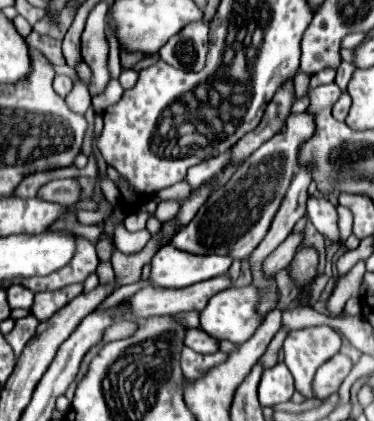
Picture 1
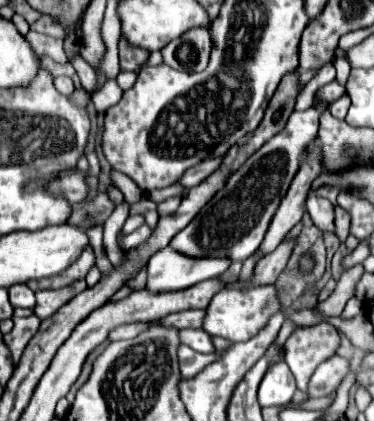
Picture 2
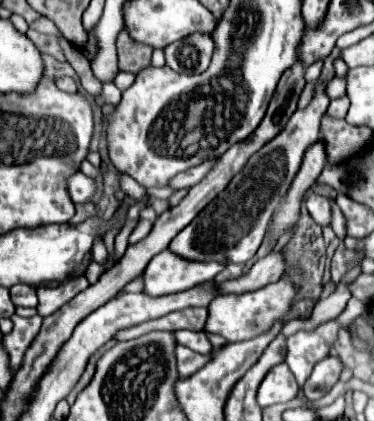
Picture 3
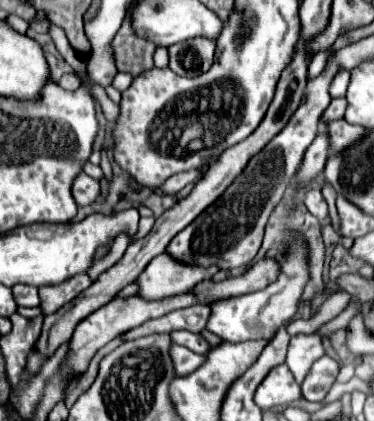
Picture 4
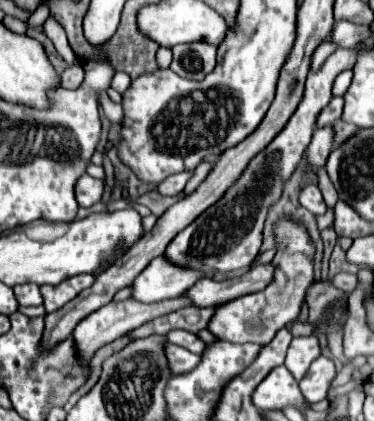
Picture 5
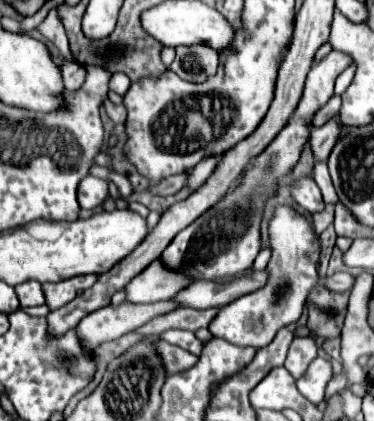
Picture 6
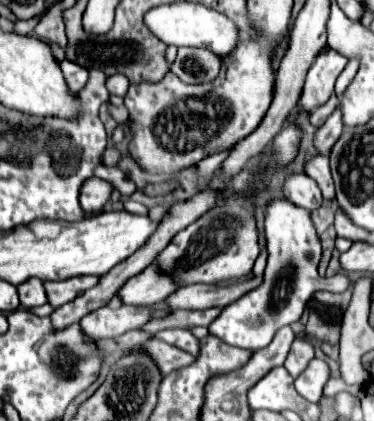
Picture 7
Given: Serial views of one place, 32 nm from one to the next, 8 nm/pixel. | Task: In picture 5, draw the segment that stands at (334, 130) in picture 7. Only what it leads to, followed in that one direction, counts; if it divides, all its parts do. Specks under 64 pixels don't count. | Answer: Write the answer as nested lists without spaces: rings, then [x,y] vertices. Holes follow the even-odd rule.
[[[324,126],[324,128],[316,128],[312,134],[312,142],[308,146],[308,160],[312,164],[312,168],[318,168],[320,164],[326,164],[330,152],[334,146],[334,128]]]

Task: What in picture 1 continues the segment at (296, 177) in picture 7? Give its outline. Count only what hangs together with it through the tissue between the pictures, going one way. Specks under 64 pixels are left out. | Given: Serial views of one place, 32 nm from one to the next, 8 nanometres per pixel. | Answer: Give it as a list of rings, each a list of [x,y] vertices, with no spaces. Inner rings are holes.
[[[310,198],[308,204],[308,218],[312,220],[312,224],[316,226],[316,230],[330,238],[330,240],[338,240],[338,226],[336,226],[336,208],[334,204],[330,204],[326,198]]]

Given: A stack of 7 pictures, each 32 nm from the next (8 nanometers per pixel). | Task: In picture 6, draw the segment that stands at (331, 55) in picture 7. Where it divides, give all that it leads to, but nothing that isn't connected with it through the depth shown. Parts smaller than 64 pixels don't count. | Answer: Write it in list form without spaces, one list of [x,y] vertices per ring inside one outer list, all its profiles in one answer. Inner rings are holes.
[[[332,50],[328,56],[324,56],[310,68],[298,108],[294,110],[292,118],[282,128],[282,132],[272,140],[272,144],[268,144],[268,148],[254,160],[252,168],[246,172],[242,180],[242,186],[230,190],[216,206],[204,212],[188,228],[178,232],[174,240],[168,244],[168,248],[162,252],[160,260],[168,270],[186,274],[194,282],[232,278],[252,268],[254,258],[260,252],[260,212],[264,208],[264,200],[274,194],[276,178],[288,174],[292,166],[298,162],[302,146],[308,138],[306,124],[310,122],[312,114],[330,100],[330,96],[334,94],[334,80],[350,62],[352,62],[350,56]]]

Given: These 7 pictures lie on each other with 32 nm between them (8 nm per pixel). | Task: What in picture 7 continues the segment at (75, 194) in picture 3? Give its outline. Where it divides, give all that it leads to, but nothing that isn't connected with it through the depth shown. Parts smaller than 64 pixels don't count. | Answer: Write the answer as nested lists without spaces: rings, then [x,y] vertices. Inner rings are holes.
[[[92,178],[84,182],[84,188],[80,190],[80,204],[86,212],[102,212],[104,204],[110,200],[114,192],[114,186],[106,180]]]

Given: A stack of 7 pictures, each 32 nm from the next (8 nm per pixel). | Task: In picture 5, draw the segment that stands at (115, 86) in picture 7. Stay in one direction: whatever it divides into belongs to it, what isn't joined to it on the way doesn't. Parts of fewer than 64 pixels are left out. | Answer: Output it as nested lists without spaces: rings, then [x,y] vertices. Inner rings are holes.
[[[116,72],[114,74],[114,78],[112,78],[112,84],[110,84],[110,88],[114,88],[116,92],[120,92],[120,94],[124,94],[126,90],[128,90],[128,86],[130,86],[130,76],[124,76],[124,72]]]

